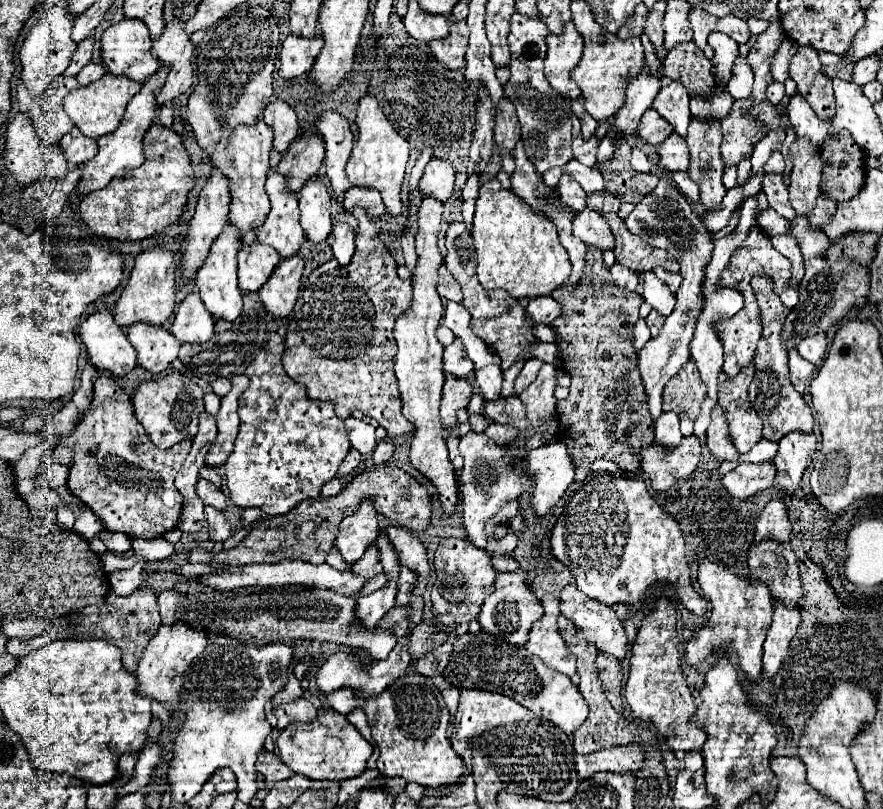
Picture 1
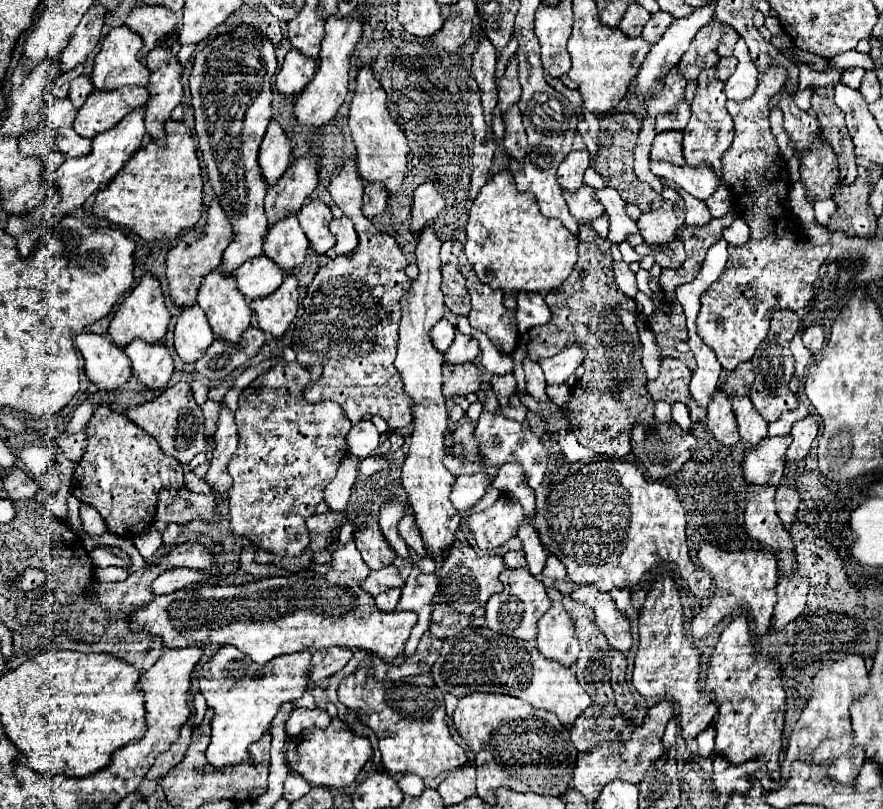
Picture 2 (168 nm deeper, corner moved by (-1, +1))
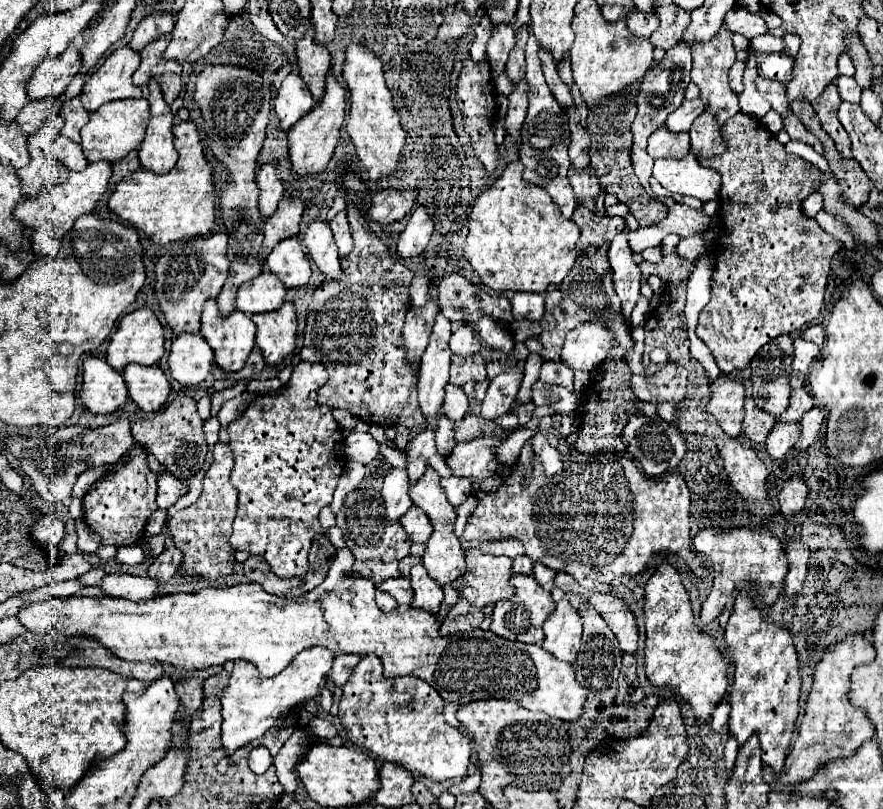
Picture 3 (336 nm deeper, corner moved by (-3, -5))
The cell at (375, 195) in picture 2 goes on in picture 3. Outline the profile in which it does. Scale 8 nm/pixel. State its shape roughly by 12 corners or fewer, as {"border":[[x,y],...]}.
{"border":[[381,189],[373,195],[369,217],[393,223],[415,203],[413,193]]}

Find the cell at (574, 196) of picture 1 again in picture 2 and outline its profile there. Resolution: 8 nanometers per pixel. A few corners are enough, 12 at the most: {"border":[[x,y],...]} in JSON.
{"border":[[577,133],[569,155],[557,171],[569,191],[583,185],[589,151]]}

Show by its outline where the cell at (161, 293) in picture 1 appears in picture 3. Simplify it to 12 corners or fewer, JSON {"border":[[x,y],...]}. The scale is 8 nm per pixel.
{"border":[[145,305],[127,313],[109,339],[107,361],[155,365],[165,329]]}

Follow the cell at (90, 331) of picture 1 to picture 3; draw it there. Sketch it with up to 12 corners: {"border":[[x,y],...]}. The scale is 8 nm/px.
{"border":[[103,357],[83,361],[81,401],[113,413],[127,383]]}

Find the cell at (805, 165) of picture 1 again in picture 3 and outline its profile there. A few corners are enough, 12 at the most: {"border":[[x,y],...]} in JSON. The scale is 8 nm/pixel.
{"border":[[761,77],[759,93],[783,119],[791,115],[783,83]]}

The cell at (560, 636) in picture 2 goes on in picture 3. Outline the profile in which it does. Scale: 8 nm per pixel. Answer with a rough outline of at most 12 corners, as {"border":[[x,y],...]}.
{"border":[[559,587],[557,607],[543,625],[543,649],[575,663],[581,617]]}

